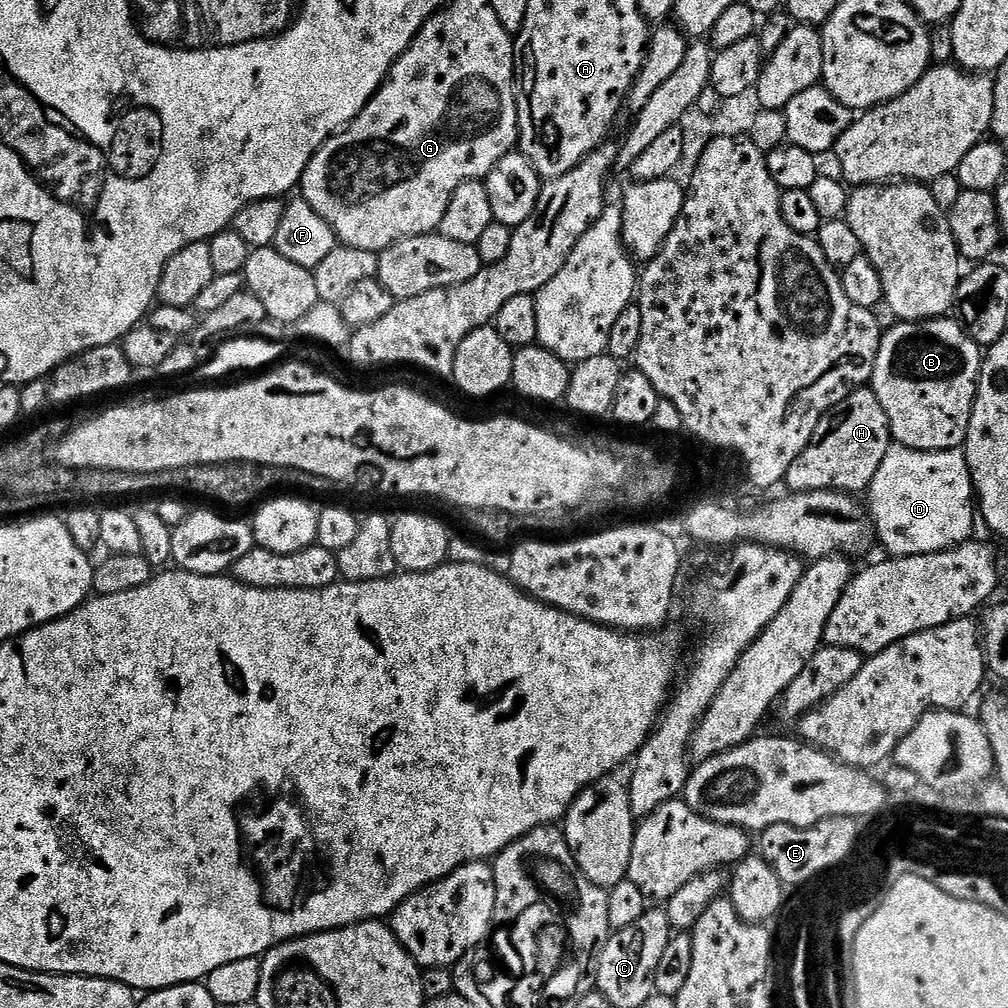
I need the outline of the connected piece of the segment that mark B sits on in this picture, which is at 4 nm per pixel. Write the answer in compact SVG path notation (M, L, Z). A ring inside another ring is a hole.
M956 318L896 322L893 325L880 337L878 358L870 381L872 391L878 394L878 402L882 402L882 410L886 410L886 418L890 418L893 441L919 451L961 447L968 433L980 382L981 345L968 335L967 328Z

